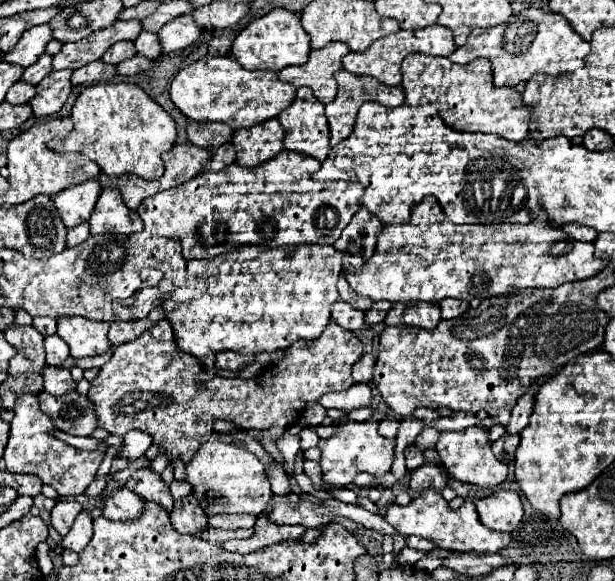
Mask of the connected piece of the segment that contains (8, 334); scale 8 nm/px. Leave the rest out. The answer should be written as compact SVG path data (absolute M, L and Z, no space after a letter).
M9 327L5 329L5 339L17 349L17 355L9 361L9 373L41 373L45 365L43 335L35 327Z

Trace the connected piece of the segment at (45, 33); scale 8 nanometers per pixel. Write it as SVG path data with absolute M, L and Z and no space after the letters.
M49 25L31 27L31 31L25 31L21 35L21 39L11 49L11 53L3 55L3 61L21 65L21 67L29 67L45 53L45 45L49 41L51 41L51 27Z

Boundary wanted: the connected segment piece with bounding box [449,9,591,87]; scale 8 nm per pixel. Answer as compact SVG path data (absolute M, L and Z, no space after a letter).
M527 9L519 15L513 15L513 21L509 19L503 25L473 31L467 39L467 45L457 47L449 59L465 65L477 57L485 57L493 63L495 87L515 87L519 81L529 81L535 73L559 75L575 71L585 65L583 59L589 55L589 51L591 43L577 35L565 17L549 9Z

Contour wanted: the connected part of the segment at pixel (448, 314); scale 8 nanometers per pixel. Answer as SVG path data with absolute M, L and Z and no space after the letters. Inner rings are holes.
M443 299L443 303L439 303L439 307L441 307L441 317L443 319L453 319L453 317L459 317L461 313L465 313L469 309L469 301Z

